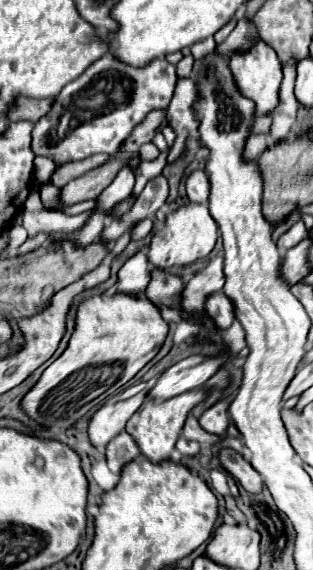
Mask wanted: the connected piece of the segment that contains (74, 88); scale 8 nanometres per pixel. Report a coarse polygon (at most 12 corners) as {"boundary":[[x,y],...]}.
{"boundary":[[106,54],[34,124],[56,166],[112,154],[168,108],[174,66]]}

